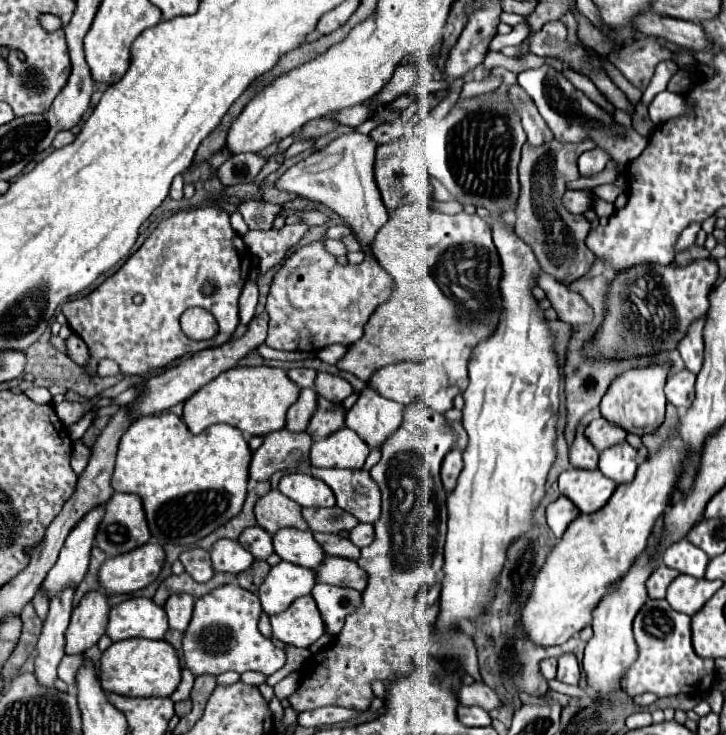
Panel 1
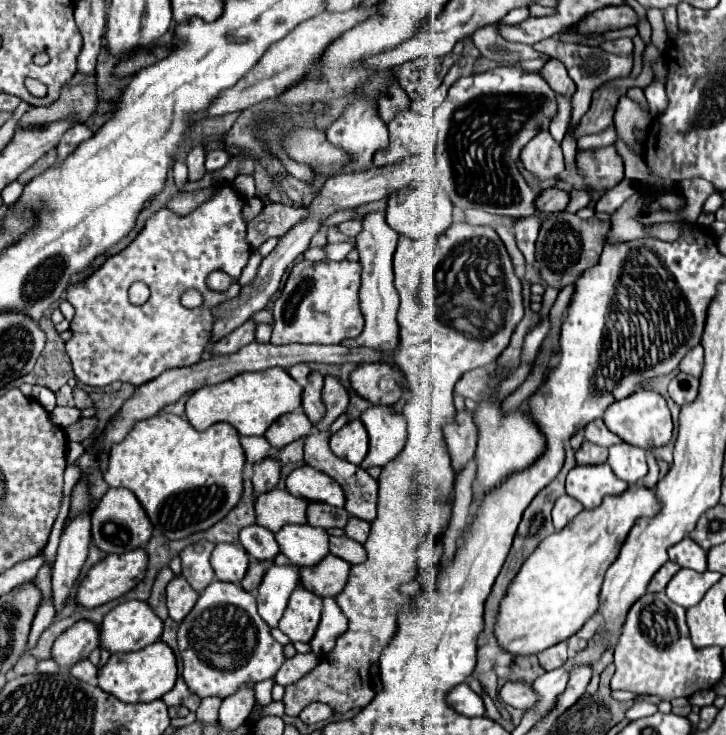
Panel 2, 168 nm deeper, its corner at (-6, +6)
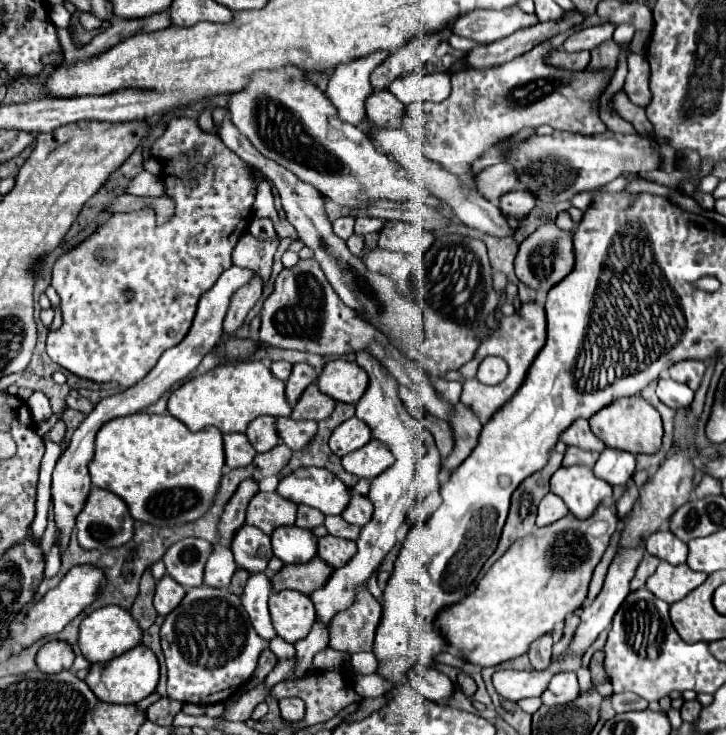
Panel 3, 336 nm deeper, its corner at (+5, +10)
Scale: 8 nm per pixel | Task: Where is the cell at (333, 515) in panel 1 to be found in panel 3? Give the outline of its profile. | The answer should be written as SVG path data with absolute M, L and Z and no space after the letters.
M299 506L297 508L297 522L295 524L299 528L311 530L311 528L321 526L323 520L325 520L325 516L321 512L317 512L317 508L309 508L309 506Z

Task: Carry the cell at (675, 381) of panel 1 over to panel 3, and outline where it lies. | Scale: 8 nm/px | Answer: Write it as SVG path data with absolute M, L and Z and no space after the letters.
M661 378L659 380L657 396L665 406L669 406L673 410L687 408L693 402L693 390L689 390L685 384L679 384L671 378Z

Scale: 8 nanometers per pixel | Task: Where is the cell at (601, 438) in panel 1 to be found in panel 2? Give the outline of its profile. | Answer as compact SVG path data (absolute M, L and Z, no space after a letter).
M594 420L592 424L588 424L584 428L584 438L598 444L598 446L614 446L614 444L622 444L620 436L616 436L614 432L610 432L604 424L604 420Z

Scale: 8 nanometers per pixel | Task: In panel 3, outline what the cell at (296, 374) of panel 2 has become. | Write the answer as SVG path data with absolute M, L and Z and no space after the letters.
M271 362L271 366L269 366L269 368L271 368L271 372L273 372L279 380L283 380L283 382L285 382L285 380L289 378L289 374L291 374L291 368L293 368L293 366L291 366L289 362Z

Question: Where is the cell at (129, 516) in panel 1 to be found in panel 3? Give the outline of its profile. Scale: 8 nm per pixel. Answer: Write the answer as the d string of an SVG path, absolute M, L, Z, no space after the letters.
M93 488L89 492L85 508L77 516L75 528L77 528L79 546L85 550L115 548L115 546L123 546L125 542L129 542L133 538L133 518L129 516L127 504L119 496L115 496L113 492L101 490L101 488Z

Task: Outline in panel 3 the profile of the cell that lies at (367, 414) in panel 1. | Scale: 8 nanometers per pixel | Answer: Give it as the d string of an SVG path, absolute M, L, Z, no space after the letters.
M371 440L361 450L355 450L341 458L341 464L349 474L355 474L357 478L367 478L367 480L373 480L375 476L385 472L393 462L395 462L393 454L379 440Z

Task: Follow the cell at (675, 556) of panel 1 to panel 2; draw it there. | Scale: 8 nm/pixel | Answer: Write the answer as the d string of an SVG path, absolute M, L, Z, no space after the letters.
M684 538L682 542L674 544L668 550L668 556L672 562L680 564L682 568L690 568L696 572L706 572L706 552L690 538Z

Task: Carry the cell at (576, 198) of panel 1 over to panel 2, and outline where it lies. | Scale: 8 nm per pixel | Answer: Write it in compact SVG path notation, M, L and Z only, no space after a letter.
M546 188L538 200L536 200L536 210L538 212L562 212L568 206L570 194L560 190L560 188Z

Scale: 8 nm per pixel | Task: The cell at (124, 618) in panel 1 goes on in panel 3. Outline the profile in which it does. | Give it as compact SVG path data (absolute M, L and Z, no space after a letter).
M105 606L87 614L79 626L79 650L89 664L103 664L115 656L121 656L125 650L137 646L141 640L141 628L131 618L131 614L119 606Z

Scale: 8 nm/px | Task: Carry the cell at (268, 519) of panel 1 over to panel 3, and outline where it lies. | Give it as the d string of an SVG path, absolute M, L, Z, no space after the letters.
M257 492L247 508L247 524L271 534L279 526L293 526L295 512L297 506L277 492Z

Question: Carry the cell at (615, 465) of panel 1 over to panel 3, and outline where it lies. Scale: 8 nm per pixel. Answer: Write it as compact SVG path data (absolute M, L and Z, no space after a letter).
M605 448L593 466L593 474L611 486L627 484L635 472L635 456L623 450Z

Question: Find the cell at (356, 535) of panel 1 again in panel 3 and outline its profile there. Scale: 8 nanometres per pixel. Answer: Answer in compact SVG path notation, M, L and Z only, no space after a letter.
M327 516L325 518L325 528L327 528L329 534L345 538L345 540L357 540L359 532L361 532L359 526L353 526L353 524L345 522L341 516Z

